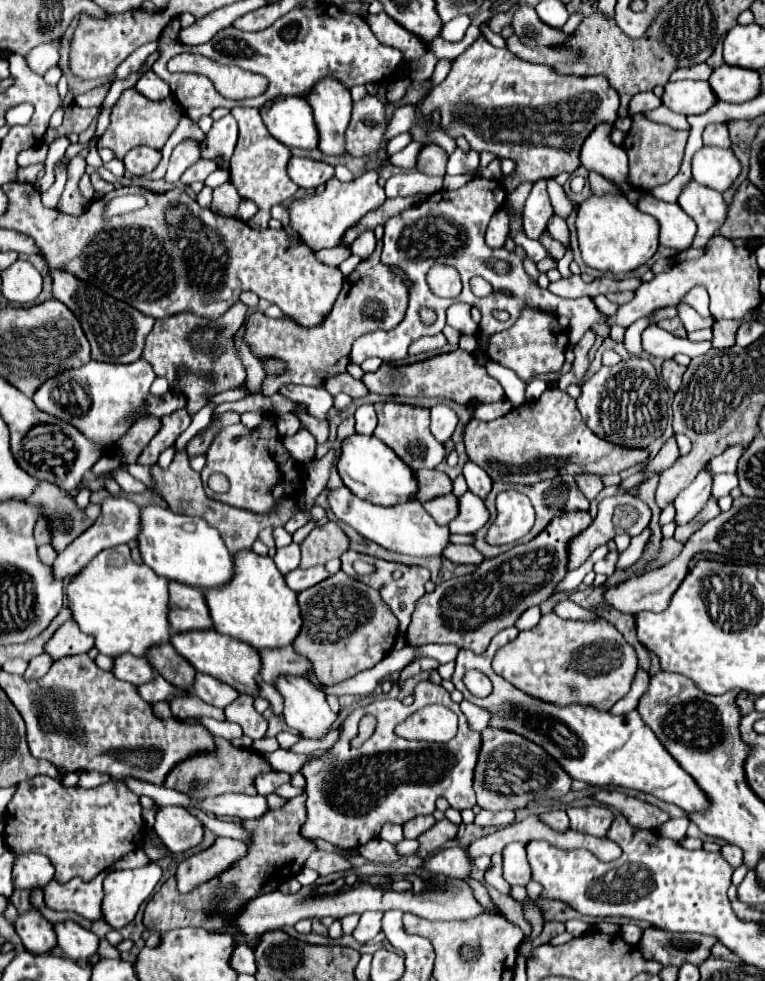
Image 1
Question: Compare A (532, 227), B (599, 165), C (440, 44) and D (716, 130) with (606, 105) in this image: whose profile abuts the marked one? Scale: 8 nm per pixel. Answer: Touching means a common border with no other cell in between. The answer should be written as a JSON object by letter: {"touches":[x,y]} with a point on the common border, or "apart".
{"A":{"touches":[539,178]},"B":{"touches":[587,137]},"C":{"touches":[466,48]},"D":"apart"}

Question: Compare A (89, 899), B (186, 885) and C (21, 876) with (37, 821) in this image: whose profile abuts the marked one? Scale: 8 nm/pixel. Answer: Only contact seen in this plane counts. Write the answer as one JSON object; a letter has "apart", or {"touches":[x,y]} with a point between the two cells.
{"A":{"touches":[80,878]},"B":"apart","C":{"touches":[42,855]}}

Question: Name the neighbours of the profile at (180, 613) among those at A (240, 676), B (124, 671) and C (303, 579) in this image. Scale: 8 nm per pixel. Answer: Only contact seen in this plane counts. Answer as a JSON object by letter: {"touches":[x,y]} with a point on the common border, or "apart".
{"A":{"touches":[191,630]},"B":"apart","C":"apart"}

